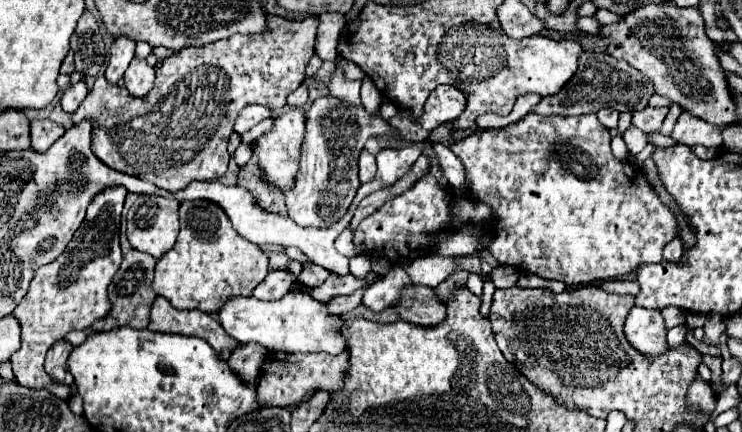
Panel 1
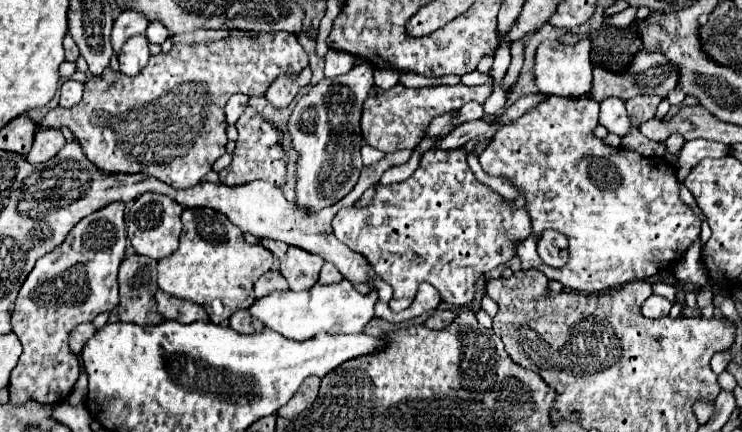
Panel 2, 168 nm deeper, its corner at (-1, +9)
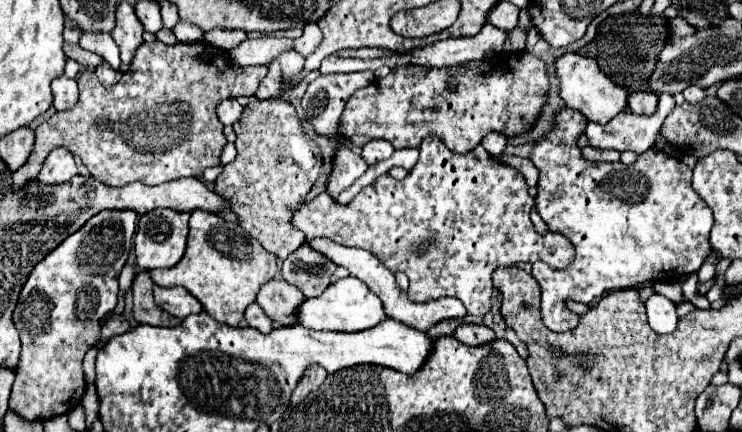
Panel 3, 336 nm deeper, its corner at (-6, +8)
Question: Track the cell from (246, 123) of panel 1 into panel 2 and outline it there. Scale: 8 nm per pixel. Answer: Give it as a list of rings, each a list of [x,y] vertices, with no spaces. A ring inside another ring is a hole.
[[[235,94],[229,98],[227,106],[225,106],[225,116],[227,116],[227,124],[235,124],[241,116],[241,112],[249,106],[249,96],[241,96],[241,94]]]

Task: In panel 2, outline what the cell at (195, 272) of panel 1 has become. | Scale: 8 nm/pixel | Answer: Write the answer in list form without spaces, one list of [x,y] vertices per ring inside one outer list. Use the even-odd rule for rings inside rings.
[[[185,208],[181,214],[183,230],[177,252],[159,260],[159,288],[171,296],[201,304],[213,324],[221,324],[237,310],[255,302],[253,284],[271,270],[275,256],[261,244],[249,244],[243,232],[211,208]]]

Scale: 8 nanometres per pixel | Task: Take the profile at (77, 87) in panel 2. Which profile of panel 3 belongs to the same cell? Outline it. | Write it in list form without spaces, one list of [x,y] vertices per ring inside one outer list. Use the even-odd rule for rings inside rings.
[[[66,75],[56,77],[52,81],[52,93],[54,93],[54,109],[56,111],[66,111],[66,109],[74,107],[78,101],[76,79],[70,79]]]

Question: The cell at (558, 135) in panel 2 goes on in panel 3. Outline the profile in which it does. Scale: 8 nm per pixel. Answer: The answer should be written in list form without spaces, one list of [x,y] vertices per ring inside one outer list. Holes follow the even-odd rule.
[[[562,109],[556,117],[556,129],[538,141],[532,151],[532,163],[540,169],[536,209],[548,231],[562,233],[576,249],[576,257],[568,269],[550,269],[546,263],[532,265],[532,275],[542,289],[542,319],[552,331],[570,331],[578,325],[580,317],[568,311],[568,299],[592,303],[602,297],[602,291],[630,289],[656,279],[682,279],[696,273],[712,253],[710,229],[714,217],[710,207],[692,189],[692,169],[676,155],[666,155],[660,149],[638,155],[632,165],[586,161],[576,147],[576,139],[584,133],[586,123],[586,117],[578,111]]]

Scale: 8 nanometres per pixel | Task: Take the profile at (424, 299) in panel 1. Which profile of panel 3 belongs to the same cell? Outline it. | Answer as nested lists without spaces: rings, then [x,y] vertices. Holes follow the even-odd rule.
[[[460,325],[456,329],[454,337],[468,347],[478,347],[478,345],[484,345],[484,343],[490,343],[496,339],[494,331],[484,325]]]

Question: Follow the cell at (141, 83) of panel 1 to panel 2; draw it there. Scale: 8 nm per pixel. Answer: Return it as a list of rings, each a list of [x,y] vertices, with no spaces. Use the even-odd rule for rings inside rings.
[[[139,34],[139,36],[133,36],[131,40],[127,40],[121,50],[119,70],[127,76],[137,76],[141,72],[141,68],[145,68],[147,62],[149,62],[149,42],[147,42],[145,34]]]

